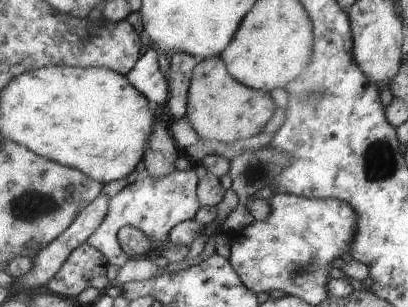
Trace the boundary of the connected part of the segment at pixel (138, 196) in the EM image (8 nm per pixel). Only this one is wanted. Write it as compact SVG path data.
M178 169L160 178L147 175L145 178L137 179L131 184L125 185L114 196L108 199L106 214L100 226L88 236L86 243L99 250L105 257L108 264L121 267L127 262L128 256L117 240L117 232L120 227L133 226L147 236L149 241L160 243L164 247L164 242L168 242L167 236L170 229L179 222L192 219L198 210L199 199L196 196L198 190L198 178L194 169L179 171Z

